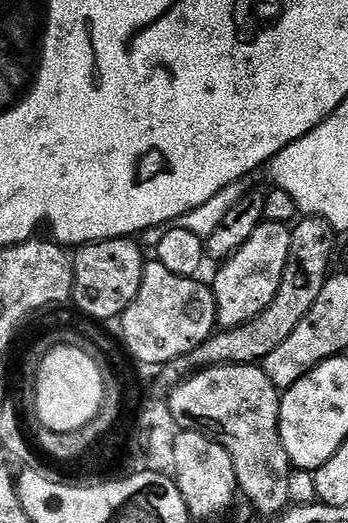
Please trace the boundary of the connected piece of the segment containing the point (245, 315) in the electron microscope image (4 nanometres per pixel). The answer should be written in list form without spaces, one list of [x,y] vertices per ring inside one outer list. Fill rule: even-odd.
[[[264,222],[226,260],[221,261],[218,273],[212,279],[214,297],[218,307],[218,322],[222,328],[238,328],[247,324],[260,310],[264,310],[276,298],[276,290],[280,290],[280,278],[284,278],[284,266],[288,262],[290,249],[290,228],[285,224]]]

